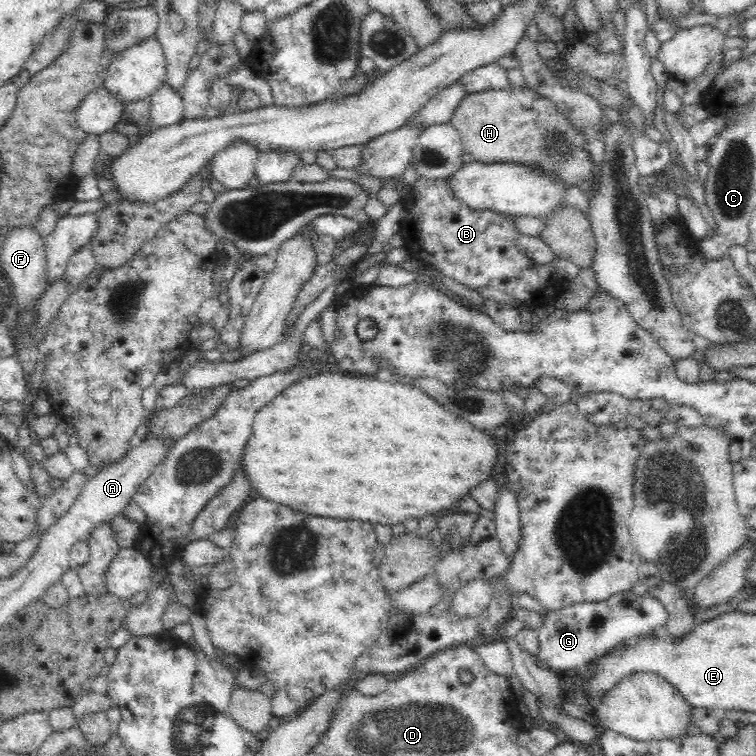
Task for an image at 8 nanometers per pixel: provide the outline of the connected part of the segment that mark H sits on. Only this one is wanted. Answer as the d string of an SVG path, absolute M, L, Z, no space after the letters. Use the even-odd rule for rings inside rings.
M530 88L468 93L449 123L458 131L464 145L463 152L471 160L537 166L559 176L570 186L596 176L594 163L584 150L588 144L586 137L570 125L568 117L564 117L552 101Z

